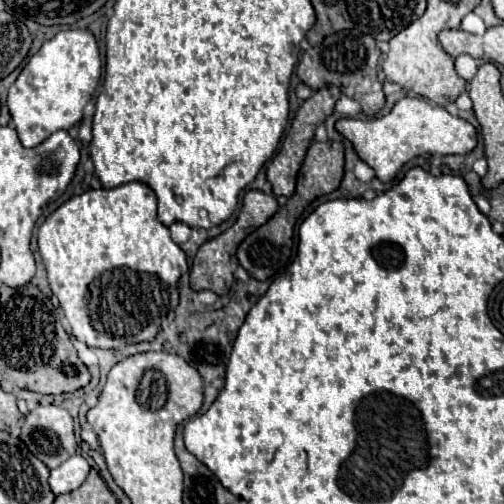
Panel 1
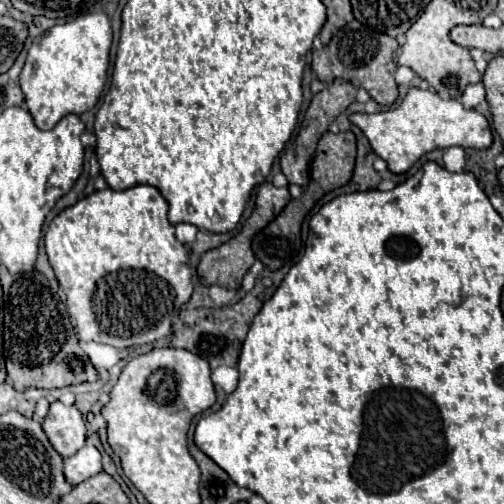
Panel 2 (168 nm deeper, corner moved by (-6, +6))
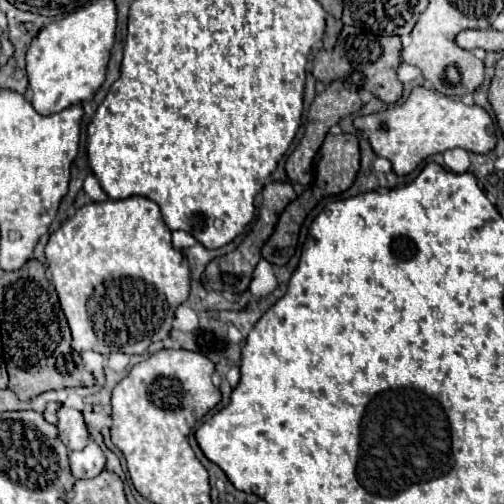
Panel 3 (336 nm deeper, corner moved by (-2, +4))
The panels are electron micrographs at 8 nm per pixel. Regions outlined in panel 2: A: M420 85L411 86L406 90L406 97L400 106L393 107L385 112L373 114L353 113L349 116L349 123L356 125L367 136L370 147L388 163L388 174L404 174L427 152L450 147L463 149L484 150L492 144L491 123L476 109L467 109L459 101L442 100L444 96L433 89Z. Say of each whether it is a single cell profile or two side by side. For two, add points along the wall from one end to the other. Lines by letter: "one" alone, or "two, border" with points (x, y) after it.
A: one

